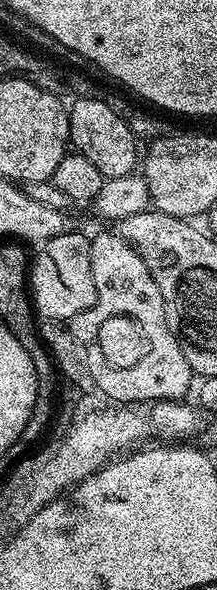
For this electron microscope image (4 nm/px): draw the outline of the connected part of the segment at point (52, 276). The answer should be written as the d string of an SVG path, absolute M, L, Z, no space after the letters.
M67 231L41 242L38 254L28 265L28 292L35 314L47 321L69 323L96 303L96 283L92 283L90 237Z

